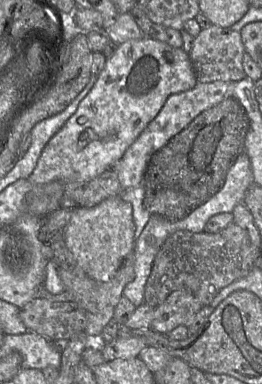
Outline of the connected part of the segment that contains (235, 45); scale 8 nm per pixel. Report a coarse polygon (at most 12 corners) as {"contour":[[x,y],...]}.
{"contour":[[211,25],[189,57],[198,82],[246,78],[240,32]]}

